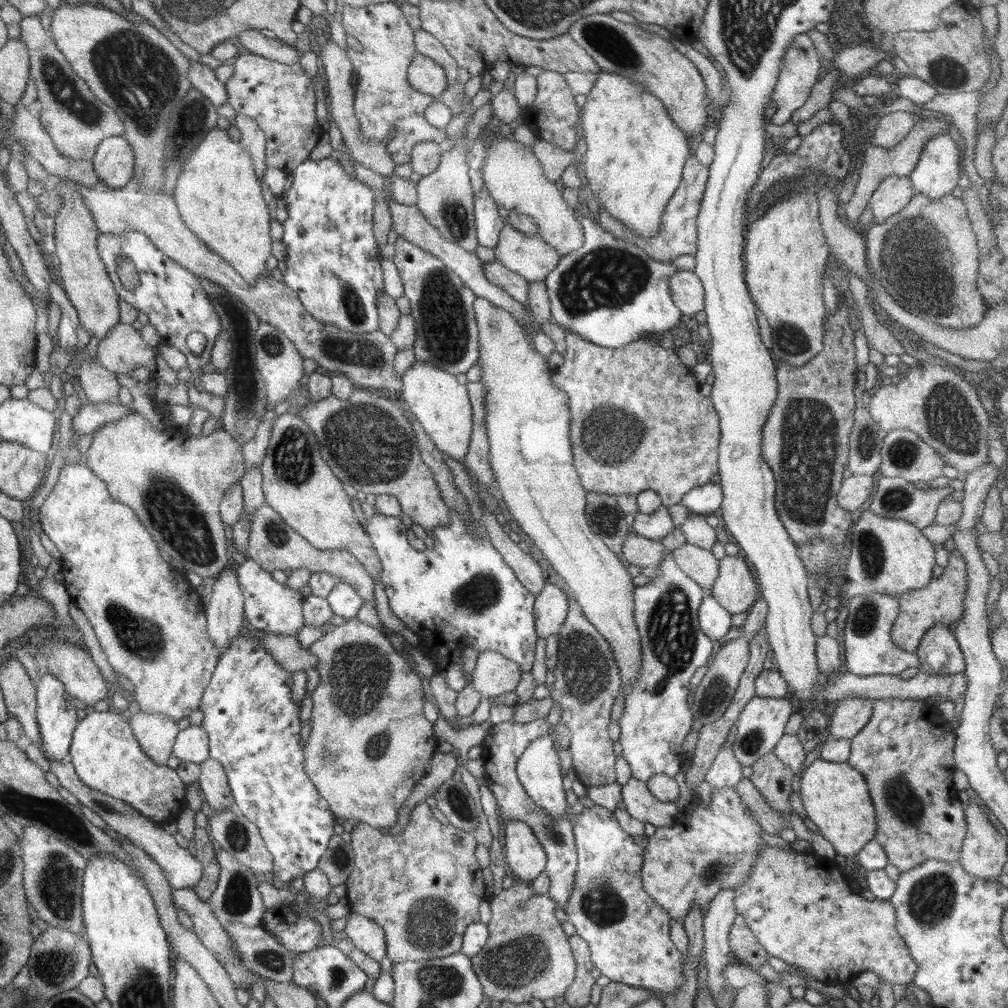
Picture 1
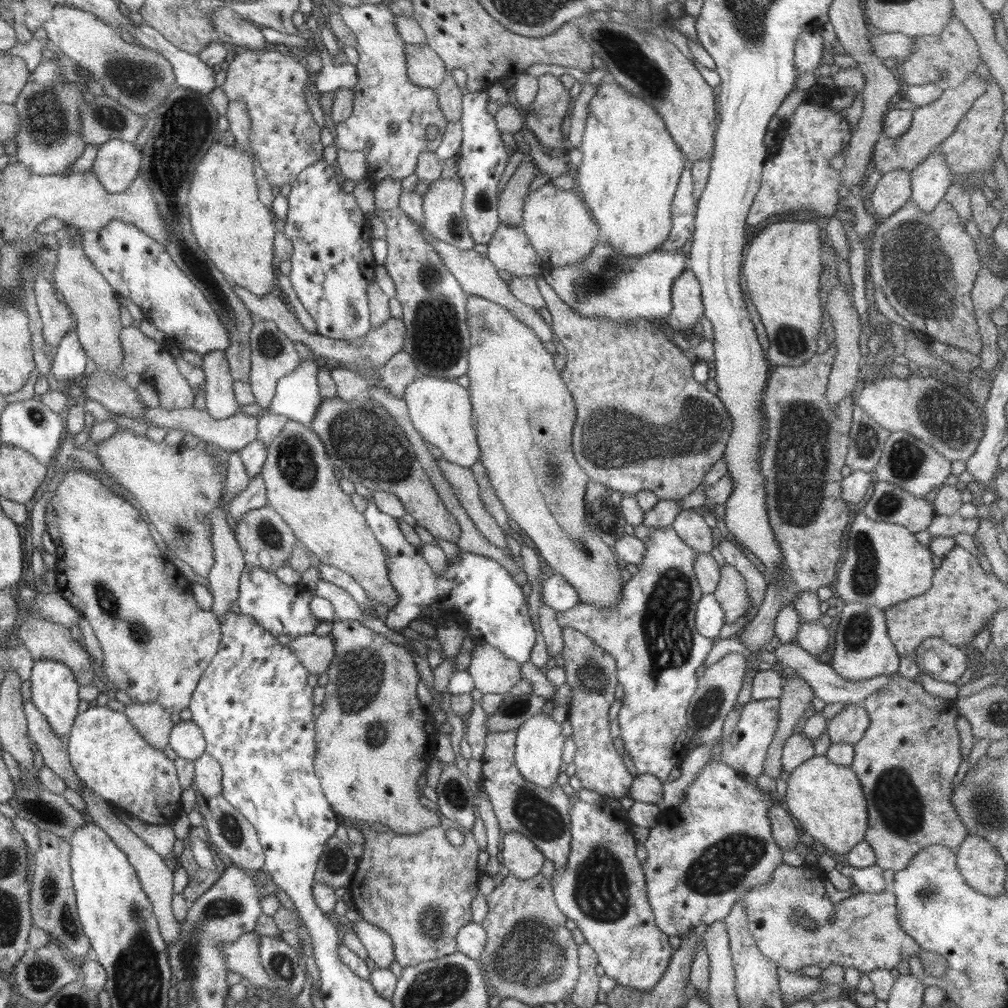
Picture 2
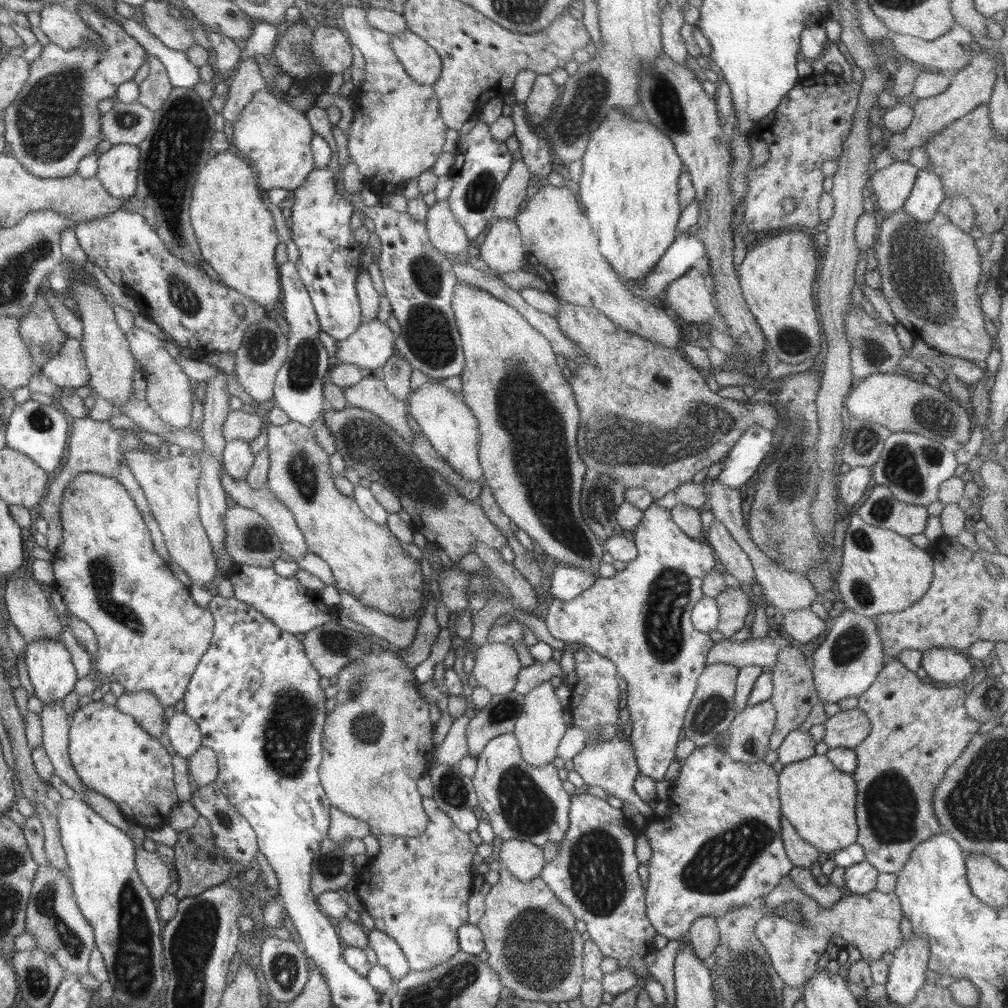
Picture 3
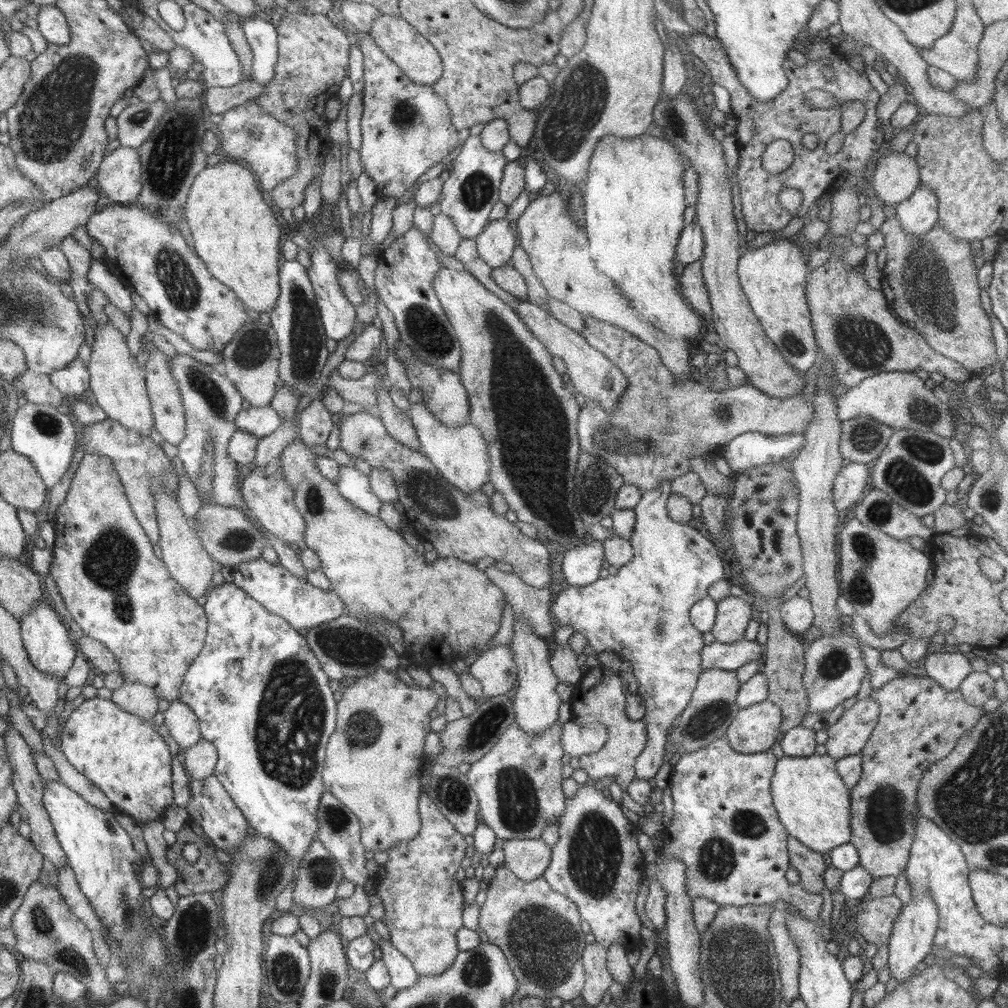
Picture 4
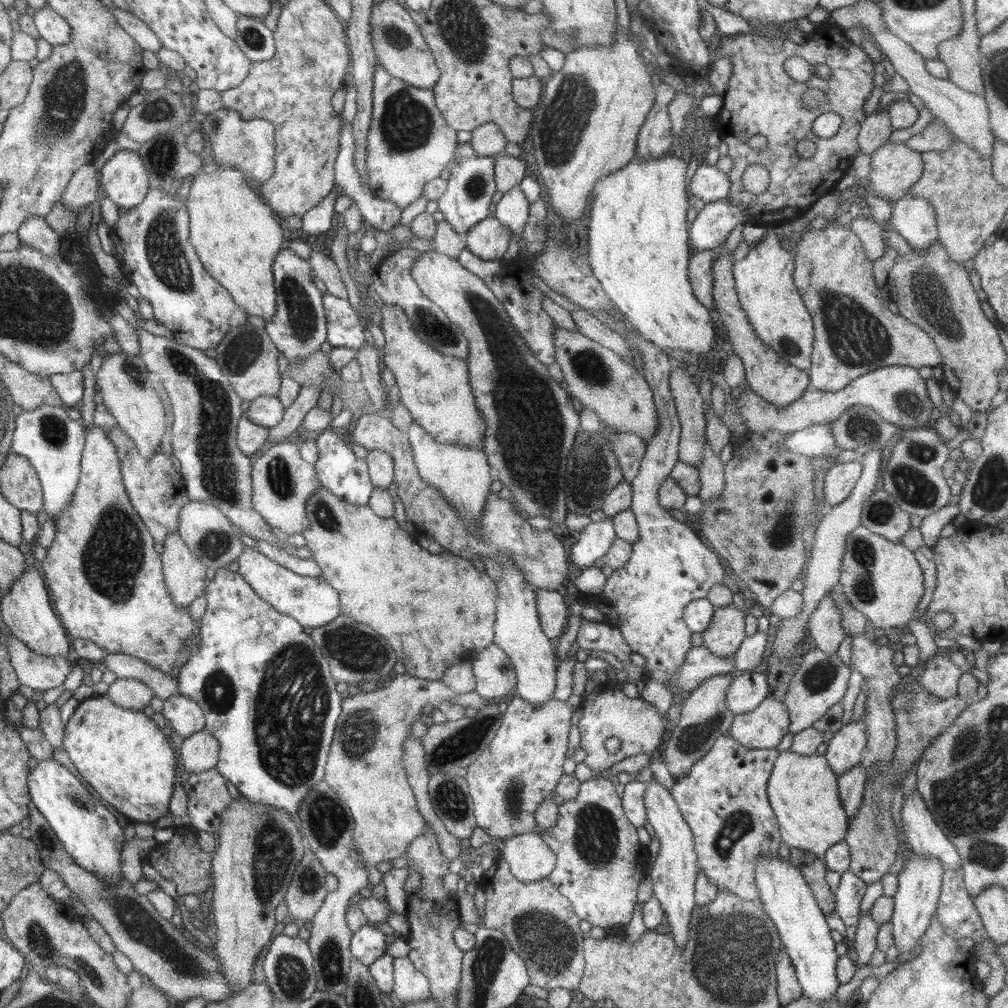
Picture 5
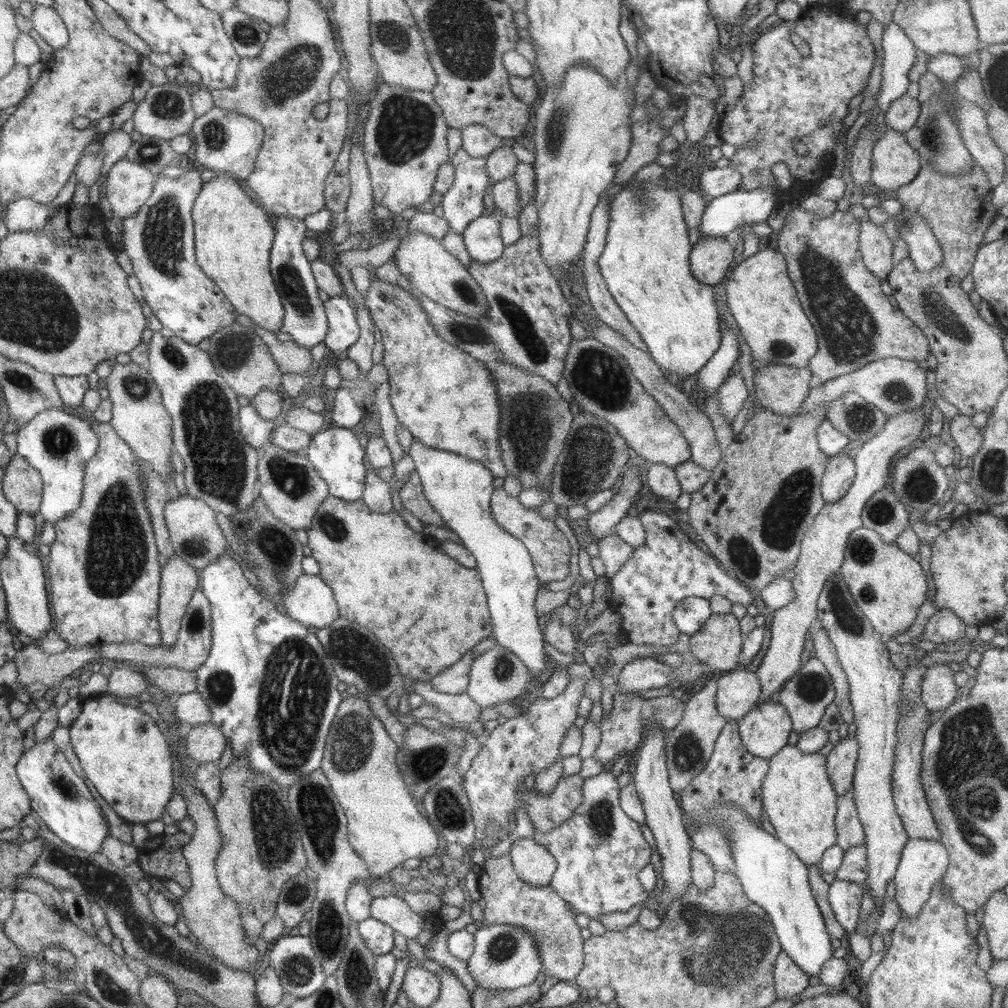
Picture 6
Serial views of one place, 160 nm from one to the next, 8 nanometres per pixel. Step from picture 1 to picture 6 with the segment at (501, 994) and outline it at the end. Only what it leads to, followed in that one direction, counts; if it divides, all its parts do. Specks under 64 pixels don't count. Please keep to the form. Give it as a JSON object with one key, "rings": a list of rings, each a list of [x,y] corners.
{"rings":[[[511,856],[490,857],[481,861],[478,874],[478,890],[484,899],[484,920],[487,925],[511,925],[524,929],[536,941],[540,951],[543,973],[562,983],[574,983],[583,968],[583,942],[580,927],[566,906],[567,902],[558,896],[551,885],[532,886],[524,882],[514,870]]]}

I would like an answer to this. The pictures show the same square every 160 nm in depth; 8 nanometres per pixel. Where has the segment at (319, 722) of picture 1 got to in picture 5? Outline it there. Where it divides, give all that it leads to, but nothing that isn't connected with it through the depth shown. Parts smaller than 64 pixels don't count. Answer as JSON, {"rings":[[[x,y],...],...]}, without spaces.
{"rings":[[[388,674],[382,682],[378,682],[376,691],[360,691],[348,695],[342,701],[342,714],[336,724],[334,742],[328,754],[326,776],[324,780],[332,786],[332,790],[349,806],[354,819],[353,839],[357,850],[366,865],[376,866],[380,862],[405,856],[407,846],[419,834],[423,833],[427,823],[416,806],[412,787],[408,784],[406,771],[402,766],[402,744],[411,734],[413,722],[420,721],[424,706],[438,706],[445,700],[459,700],[458,694],[450,690],[441,680],[426,680],[408,674]]]}

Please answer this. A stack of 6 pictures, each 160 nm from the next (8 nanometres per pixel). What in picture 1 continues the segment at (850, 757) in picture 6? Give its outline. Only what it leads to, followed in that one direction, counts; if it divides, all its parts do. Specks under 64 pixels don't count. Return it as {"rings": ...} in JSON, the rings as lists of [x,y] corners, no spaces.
{"rings":[[[848,697],[834,705],[830,720],[830,736],[837,739],[854,738],[870,721],[873,709],[871,699]]]}

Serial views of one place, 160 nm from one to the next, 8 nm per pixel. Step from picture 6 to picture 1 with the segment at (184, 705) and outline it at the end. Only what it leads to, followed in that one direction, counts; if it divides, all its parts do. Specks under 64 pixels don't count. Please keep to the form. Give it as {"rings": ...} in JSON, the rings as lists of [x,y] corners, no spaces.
{"rings":[[[190,725],[179,730],[173,746],[173,755],[181,762],[202,764],[210,758],[209,738],[200,725]]]}

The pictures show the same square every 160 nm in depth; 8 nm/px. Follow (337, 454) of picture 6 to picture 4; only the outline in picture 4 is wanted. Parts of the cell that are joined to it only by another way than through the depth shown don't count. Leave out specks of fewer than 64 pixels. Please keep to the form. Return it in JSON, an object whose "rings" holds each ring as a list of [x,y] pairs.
{"rings":[[[340,467],[336,484],[338,492],[353,506],[370,515],[378,515],[382,502],[372,493],[369,478],[353,467]]]}

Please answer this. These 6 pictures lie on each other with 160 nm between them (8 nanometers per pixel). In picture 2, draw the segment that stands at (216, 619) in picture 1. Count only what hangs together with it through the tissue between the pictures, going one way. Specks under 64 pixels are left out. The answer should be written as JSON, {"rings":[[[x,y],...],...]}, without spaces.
{"rings":[[[218,503],[218,507],[212,510],[210,515],[214,567],[210,570],[205,583],[213,596],[211,611],[217,616],[219,622],[222,623],[226,618],[227,612],[231,611],[230,604],[239,597],[240,575],[242,575],[242,570],[245,566],[245,557],[235,539],[235,534],[232,533],[232,530],[226,521],[224,506],[222,506],[221,503]]]}

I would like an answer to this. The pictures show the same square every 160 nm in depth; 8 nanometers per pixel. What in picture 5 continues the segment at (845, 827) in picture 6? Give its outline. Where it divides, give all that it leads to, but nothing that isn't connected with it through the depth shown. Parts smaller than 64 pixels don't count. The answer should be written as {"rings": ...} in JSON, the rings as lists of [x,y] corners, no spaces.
{"rings":[[[860,764],[853,766],[849,771],[844,772],[844,774],[841,774],[837,777],[837,789],[839,792],[839,797],[842,801],[842,806],[846,811],[849,824],[851,823],[851,818],[855,817],[856,811],[860,808],[860,806],[862,806],[866,778],[867,776],[863,771],[862,765]]]}

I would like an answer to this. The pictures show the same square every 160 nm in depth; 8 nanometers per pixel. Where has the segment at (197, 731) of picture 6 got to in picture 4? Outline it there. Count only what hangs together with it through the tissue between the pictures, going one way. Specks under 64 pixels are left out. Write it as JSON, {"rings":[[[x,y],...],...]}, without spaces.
{"rings":[[[203,738],[184,752],[184,768],[193,779],[212,776],[217,760],[216,748],[210,741]]]}

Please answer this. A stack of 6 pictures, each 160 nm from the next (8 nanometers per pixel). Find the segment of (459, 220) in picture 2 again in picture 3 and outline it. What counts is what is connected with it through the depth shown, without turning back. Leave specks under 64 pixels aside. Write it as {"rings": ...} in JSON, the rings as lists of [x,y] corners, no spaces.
{"rings":[[[447,199],[437,200],[428,209],[425,226],[431,243],[449,257],[465,255],[471,245],[462,226],[452,214]]]}

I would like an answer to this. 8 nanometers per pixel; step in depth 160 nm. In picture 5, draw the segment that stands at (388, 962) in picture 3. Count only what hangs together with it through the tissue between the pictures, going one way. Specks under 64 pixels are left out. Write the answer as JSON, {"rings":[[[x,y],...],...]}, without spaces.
{"rings":[[[396,958],[394,960],[394,994],[404,1003],[431,999],[428,978],[418,971],[410,960]]]}

